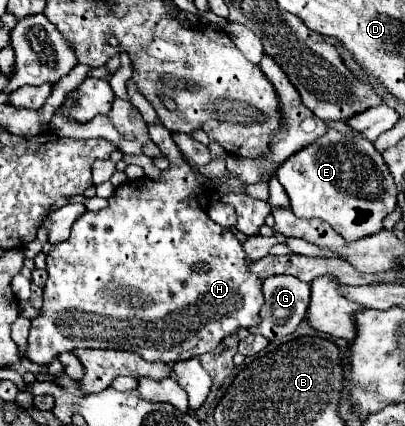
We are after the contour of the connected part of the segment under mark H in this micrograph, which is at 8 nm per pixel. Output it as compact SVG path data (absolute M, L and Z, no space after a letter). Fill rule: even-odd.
M163 124L149 126L149 136L171 162L169 168L161 172L161 178L151 180L143 176L139 180L125 180L109 196L107 208L85 212L73 224L69 240L51 246L47 254L49 278L43 288L41 312L31 320L27 358L35 364L49 364L61 352L73 350L85 368L81 380L85 394L97 394L105 390L113 378L125 374L163 380L171 376L171 362L211 352L225 336L235 334L239 328L259 324L259 310L263 306L261 280L249 272L245 252L233 232L207 216L211 202L211 190L205 186L207 178L185 162L171 132ZM111 284L115 286L115 294L121 292L121 296L117 296L121 300L111 298Z

